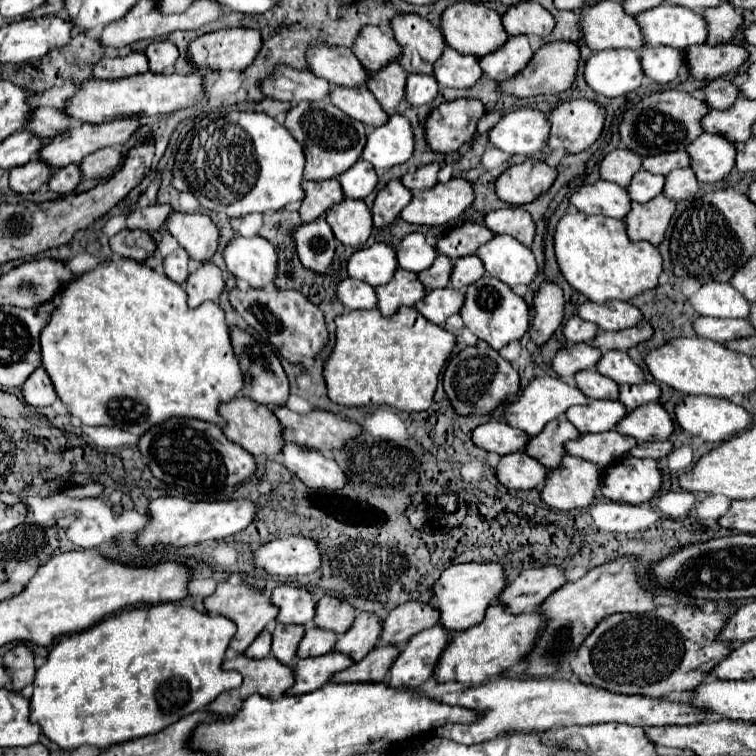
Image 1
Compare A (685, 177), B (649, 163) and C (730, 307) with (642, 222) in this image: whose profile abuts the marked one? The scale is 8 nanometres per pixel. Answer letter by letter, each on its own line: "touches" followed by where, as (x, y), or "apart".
A: touches (668, 197)
B: apart
C: apart

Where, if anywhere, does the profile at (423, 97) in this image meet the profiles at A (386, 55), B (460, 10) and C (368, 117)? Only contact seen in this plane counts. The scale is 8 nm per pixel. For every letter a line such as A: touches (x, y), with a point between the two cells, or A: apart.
A: apart
B: apart
C: apart

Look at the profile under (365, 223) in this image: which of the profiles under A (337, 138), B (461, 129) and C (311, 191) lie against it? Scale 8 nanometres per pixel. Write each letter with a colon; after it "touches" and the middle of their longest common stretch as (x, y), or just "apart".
A: apart
B: apart
C: touches (333, 205)

